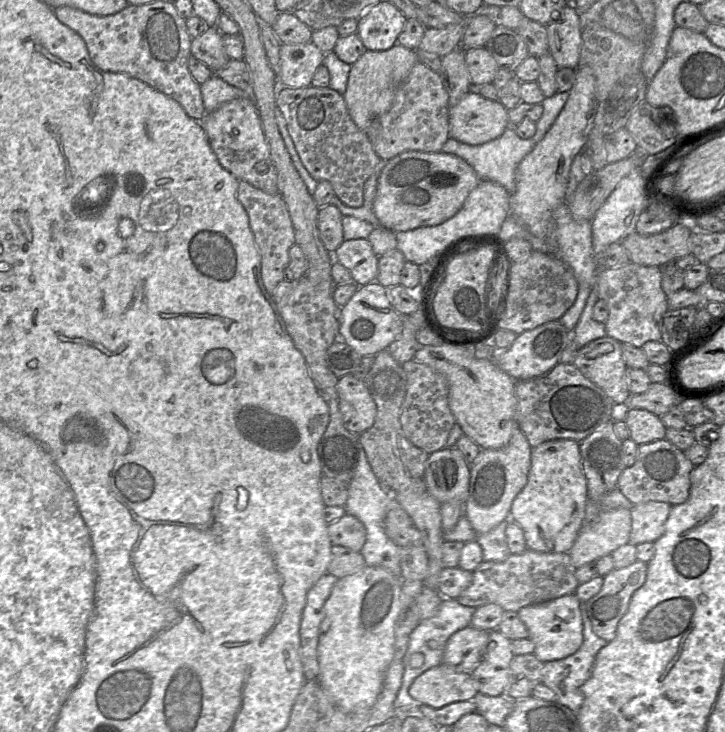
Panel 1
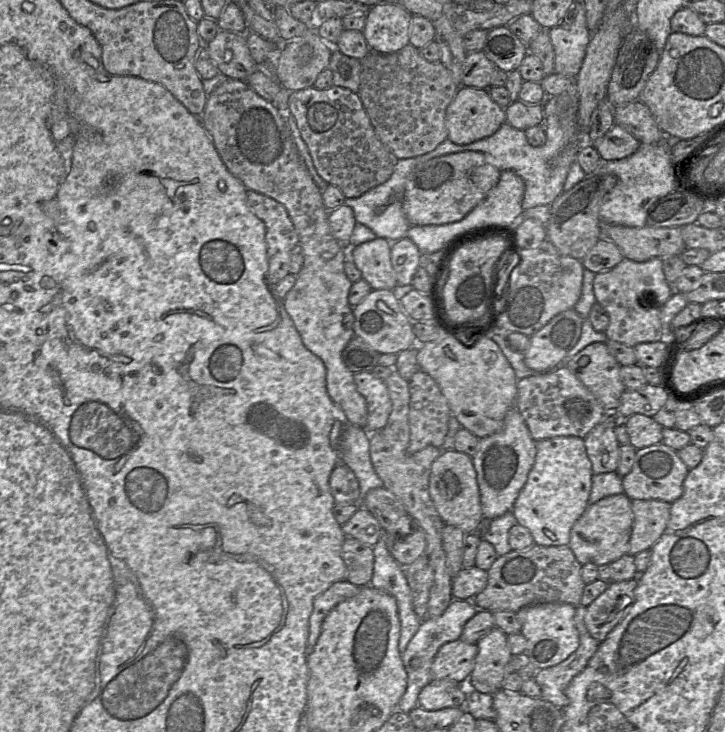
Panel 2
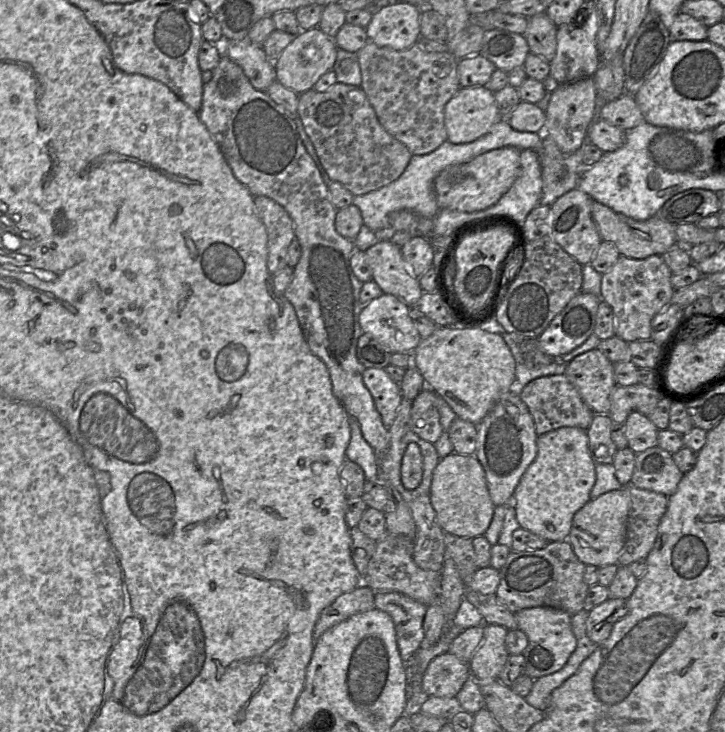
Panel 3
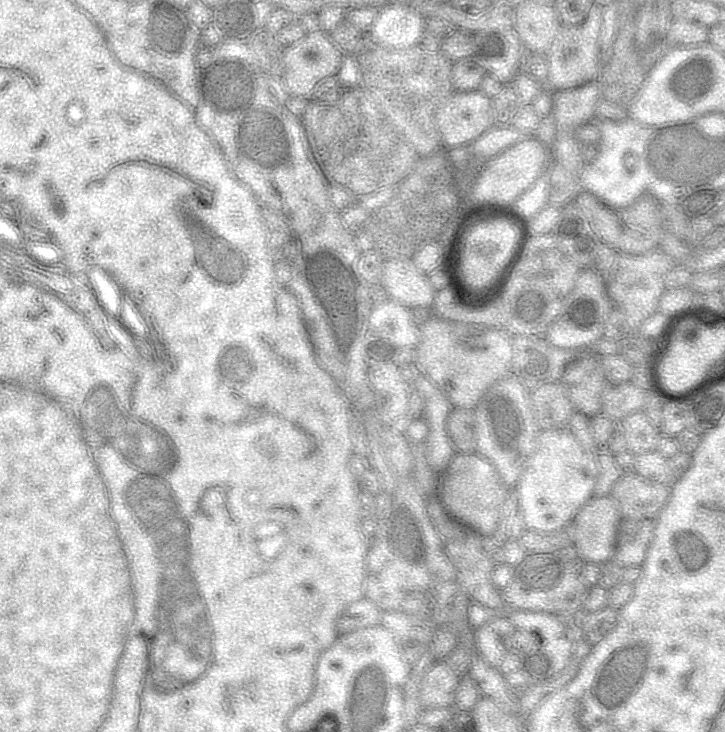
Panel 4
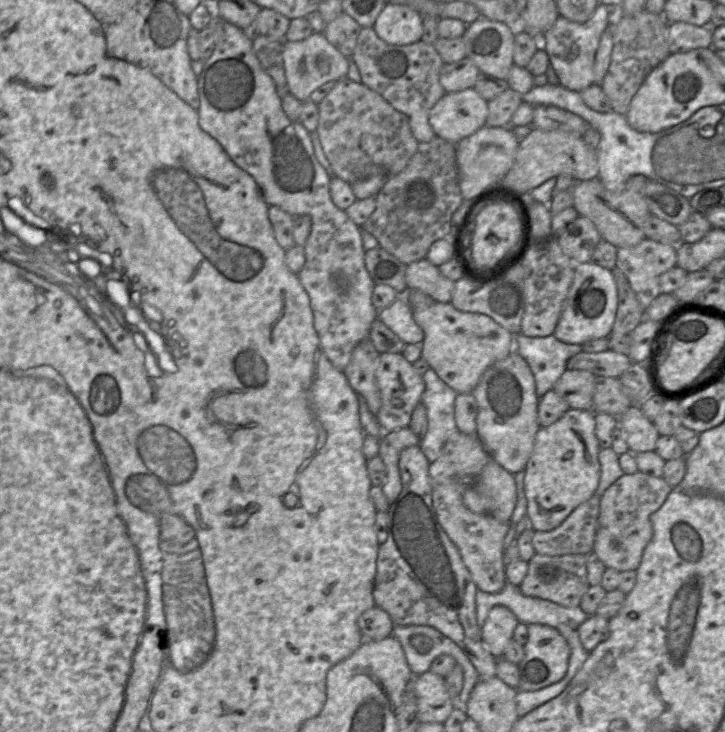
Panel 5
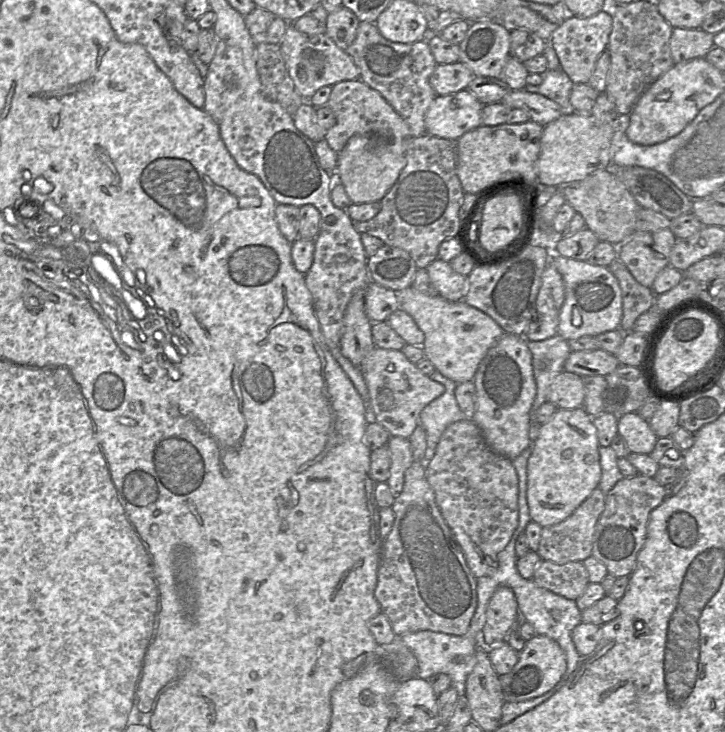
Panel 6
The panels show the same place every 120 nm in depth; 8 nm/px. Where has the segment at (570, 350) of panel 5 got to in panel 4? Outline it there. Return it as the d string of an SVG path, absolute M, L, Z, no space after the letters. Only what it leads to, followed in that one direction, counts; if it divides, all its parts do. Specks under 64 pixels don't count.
M545 338L533 339L533 342L528 343L528 345L543 354L545 354L549 360L550 369L549 377L543 380L535 382L533 379L529 378L528 384L530 388L528 392L533 393L540 386L560 382L561 376L564 375L564 366L570 361L575 361L576 359L581 358L582 356L588 356L587 349L566 349L553 346Z

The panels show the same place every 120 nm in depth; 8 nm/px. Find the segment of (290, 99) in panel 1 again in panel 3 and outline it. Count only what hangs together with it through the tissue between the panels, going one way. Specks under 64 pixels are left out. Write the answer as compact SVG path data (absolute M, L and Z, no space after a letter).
M336 82L324 92L314 88L299 94L298 114L313 143L320 162L331 180L341 183L354 196L377 190L398 179L412 154L380 124L376 112L360 86Z

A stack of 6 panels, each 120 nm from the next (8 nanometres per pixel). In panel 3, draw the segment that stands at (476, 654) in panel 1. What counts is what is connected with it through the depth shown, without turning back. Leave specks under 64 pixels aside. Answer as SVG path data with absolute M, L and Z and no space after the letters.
M450 652L436 656L422 676L423 697L456 697L470 677L469 662Z

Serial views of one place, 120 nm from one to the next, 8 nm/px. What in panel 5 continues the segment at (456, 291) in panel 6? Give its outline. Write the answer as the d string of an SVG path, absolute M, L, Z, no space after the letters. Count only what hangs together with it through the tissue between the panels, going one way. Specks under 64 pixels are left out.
M427 259L410 263L405 272L406 284L408 288L427 294L433 301L450 303L454 282L441 275L438 267Z

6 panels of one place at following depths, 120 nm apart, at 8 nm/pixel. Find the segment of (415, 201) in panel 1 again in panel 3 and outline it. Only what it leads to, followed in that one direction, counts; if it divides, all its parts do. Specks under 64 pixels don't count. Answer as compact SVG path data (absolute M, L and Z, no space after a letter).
M504 147L488 151L467 163L443 169L433 182L439 209L472 213L497 203L520 173L520 154L521 150L516 147Z

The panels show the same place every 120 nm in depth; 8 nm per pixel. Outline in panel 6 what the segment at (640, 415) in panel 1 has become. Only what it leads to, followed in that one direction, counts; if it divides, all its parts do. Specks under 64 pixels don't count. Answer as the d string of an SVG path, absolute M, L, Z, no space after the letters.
M637 412L618 417L618 434L625 440L630 453L650 455L658 439L649 421L643 419Z

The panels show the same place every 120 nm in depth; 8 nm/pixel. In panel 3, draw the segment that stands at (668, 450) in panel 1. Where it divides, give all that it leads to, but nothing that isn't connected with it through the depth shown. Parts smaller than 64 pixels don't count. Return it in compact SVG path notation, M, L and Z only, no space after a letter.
M655 446L636 454L630 484L640 489L671 496L677 490L683 475L672 454Z

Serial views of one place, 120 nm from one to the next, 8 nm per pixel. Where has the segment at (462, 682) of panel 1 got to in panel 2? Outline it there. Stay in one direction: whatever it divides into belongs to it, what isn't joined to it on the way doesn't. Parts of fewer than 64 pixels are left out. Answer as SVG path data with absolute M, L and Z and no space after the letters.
M433 679L422 688L418 696L418 706L428 711L443 708L465 708L468 687L454 680Z

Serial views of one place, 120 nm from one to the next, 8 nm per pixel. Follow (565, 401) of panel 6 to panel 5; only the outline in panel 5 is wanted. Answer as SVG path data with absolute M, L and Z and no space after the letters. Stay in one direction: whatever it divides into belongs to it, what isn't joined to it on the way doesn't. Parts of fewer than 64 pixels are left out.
M565 370L554 390L566 400L571 409L593 410L596 375L587 370Z

